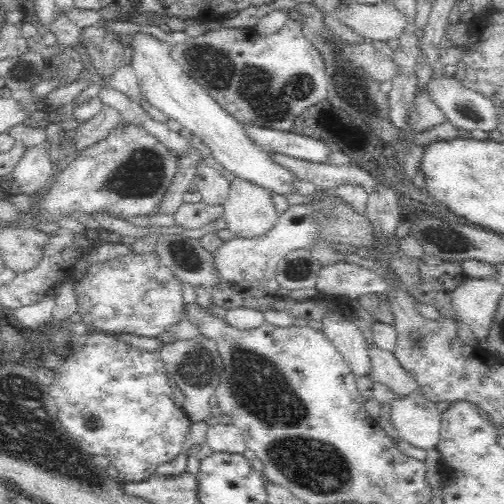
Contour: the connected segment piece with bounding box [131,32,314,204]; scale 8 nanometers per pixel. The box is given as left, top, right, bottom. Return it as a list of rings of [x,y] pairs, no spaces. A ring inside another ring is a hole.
[[[138,32],[133,38],[131,42],[131,48],[133,54],[132,58],[132,68],[133,71],[136,73],[138,82],[140,83],[141,92],[146,97],[146,100],[148,100],[149,104],[154,106],[154,108],[157,108],[158,110],[162,111],[162,114],[165,114],[168,116],[168,118],[172,118],[172,120],[176,120],[176,122],[179,122],[182,126],[182,128],[186,128],[192,132],[192,134],[198,136],[198,138],[202,139],[202,142],[208,146],[208,150],[210,150],[213,157],[223,166],[224,169],[230,170],[234,176],[240,179],[248,180],[249,182],[252,182],[252,184],[264,188],[266,191],[270,190],[270,192],[274,192],[274,194],[282,194],[282,196],[285,196],[291,202],[294,204],[295,201],[306,201],[311,200],[314,196],[311,195],[310,198],[307,197],[301,197],[300,194],[298,194],[298,188],[296,188],[296,182],[298,182],[298,178],[294,175],[293,172],[290,172],[286,167],[280,166],[279,164],[276,164],[273,160],[270,160],[270,157],[267,155],[266,151],[258,149],[256,147],[255,143],[246,135],[244,128],[241,126],[241,124],[233,117],[230,116],[212,97],[206,92],[205,88],[202,88],[199,84],[197,84],[197,81],[195,81],[191,76],[188,76],[182,68],[178,64],[175,63],[175,61],[172,59],[172,56],[170,55],[170,48],[171,45],[167,41],[162,41],[162,39],[155,38],[154,36],[147,34],[144,34],[143,32]]]

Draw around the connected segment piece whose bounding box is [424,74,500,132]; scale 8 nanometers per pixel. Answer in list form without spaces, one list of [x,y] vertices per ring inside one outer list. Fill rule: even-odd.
[[[454,75],[431,78],[424,85],[432,100],[457,129],[496,132],[500,117],[494,101],[480,92],[466,88]]]

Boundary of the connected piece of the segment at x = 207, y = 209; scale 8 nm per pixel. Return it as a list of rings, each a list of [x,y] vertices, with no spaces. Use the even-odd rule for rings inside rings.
[[[200,200],[195,203],[183,203],[173,215],[176,225],[182,229],[198,230],[212,221],[223,217],[222,205],[208,205]]]

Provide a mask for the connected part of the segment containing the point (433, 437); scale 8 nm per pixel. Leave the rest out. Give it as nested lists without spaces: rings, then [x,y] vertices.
[[[424,395],[398,396],[391,405],[391,423],[399,438],[414,448],[436,448],[441,434],[441,411]]]

